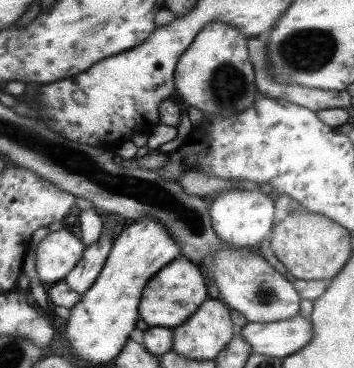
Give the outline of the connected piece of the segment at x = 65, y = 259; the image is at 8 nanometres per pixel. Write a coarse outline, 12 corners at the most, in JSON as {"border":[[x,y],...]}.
{"border":[[64,227],[36,248],[41,281],[66,279],[86,247]]}

